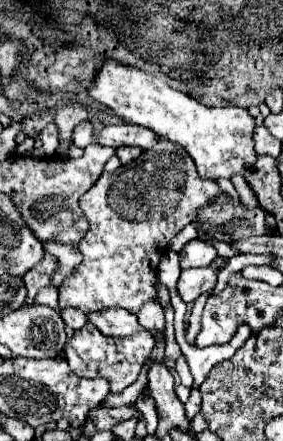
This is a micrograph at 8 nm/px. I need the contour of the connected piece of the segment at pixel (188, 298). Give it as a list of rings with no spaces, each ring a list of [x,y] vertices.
[[[217,258],[209,268],[197,268],[197,270],[183,270],[177,280],[177,294],[185,304],[193,304],[197,296],[201,296],[207,290],[213,290],[217,284],[219,268],[225,260]]]

